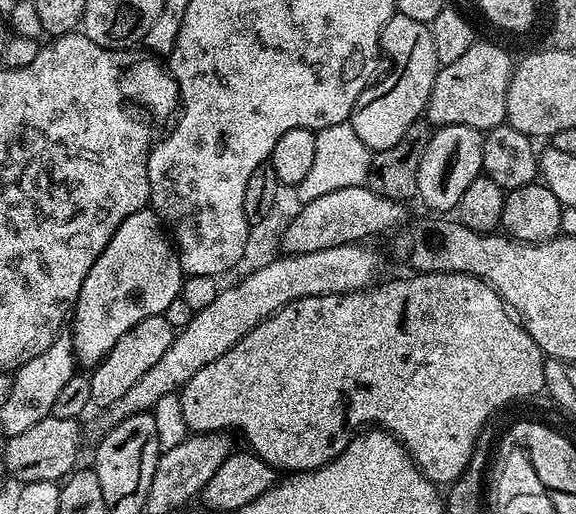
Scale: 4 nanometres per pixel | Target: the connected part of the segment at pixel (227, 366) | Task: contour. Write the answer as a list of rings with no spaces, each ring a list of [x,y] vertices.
[[[415,273],[412,276],[411,280],[395,279],[392,283],[380,282],[362,291],[349,291],[346,295],[301,297],[285,305],[265,321],[261,321],[261,325],[257,325],[246,337],[237,341],[237,345],[233,345],[229,353],[217,357],[217,361],[193,373],[193,377],[178,392],[181,412],[184,414],[188,428],[195,433],[226,432],[228,429],[232,432],[240,431],[247,438],[246,446],[254,454],[260,455],[269,466],[280,472],[287,471],[283,473],[302,473],[316,471],[326,463],[332,463],[351,443],[353,431],[350,431],[350,427],[363,429],[368,425],[374,425],[376,428],[388,431],[403,444],[403,448],[411,454],[411,458],[425,478],[436,485],[454,483],[457,477],[461,477],[461,473],[465,473],[471,454],[477,449],[478,443],[475,442],[478,441],[483,427],[487,427],[489,423],[483,413],[471,409],[471,405],[479,405],[483,403],[483,399],[493,399],[499,407],[499,393],[525,393],[528,397],[534,397],[539,391],[541,393],[544,390],[545,355],[523,328],[523,324],[516,320],[507,304],[503,302],[503,298],[485,280],[475,275]]]

